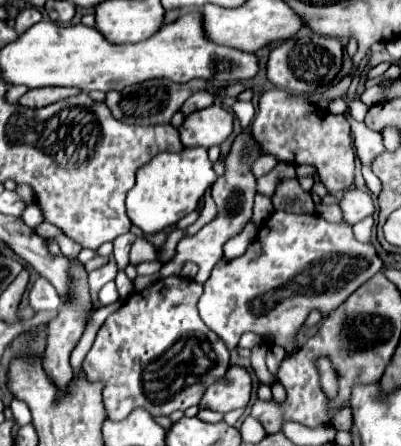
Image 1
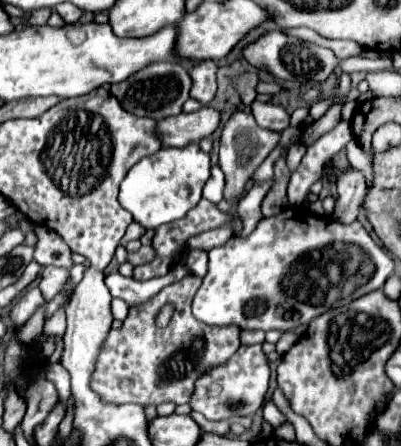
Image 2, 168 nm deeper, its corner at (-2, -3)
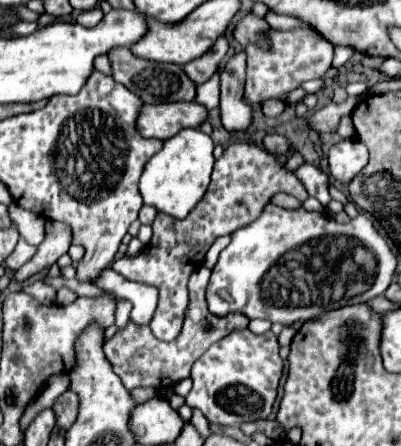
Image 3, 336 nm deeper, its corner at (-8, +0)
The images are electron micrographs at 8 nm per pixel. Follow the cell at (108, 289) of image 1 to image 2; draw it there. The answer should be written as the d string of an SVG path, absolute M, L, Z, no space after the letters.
M184 264L174 266L170 270L170 274L162 276L162 278L152 278L146 282L126 278L120 272L112 272L106 276L106 286L114 298L122 298L130 308L138 308L138 306L144 306L150 298L154 298L164 286L168 286L170 282L176 282L178 278L182 278L186 274L188 274L188 268Z

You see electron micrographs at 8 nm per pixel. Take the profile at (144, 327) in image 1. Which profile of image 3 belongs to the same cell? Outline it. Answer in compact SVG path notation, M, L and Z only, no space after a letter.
M198 267L190 275L190 283L188 283L190 305L186 309L184 327L174 341L170 341L170 343L160 341L152 335L148 325L134 325L132 321L128 321L128 325L122 331L118 331L112 339L106 341L104 353L106 353L108 361L112 363L114 373L120 377L120 381L124 383L124 387L128 391L138 389L138 387L154 387L158 391L174 387L182 379L190 377L190 369L192 369L194 361L200 359L200 355L204 355L204 351L208 351L208 347L212 343L218 343L220 339L224 339L224 335L230 335L236 329L248 327L248 319L240 313L216 317L208 311L206 299L204 299L208 275L210 275L210 269L206 269L206 267Z

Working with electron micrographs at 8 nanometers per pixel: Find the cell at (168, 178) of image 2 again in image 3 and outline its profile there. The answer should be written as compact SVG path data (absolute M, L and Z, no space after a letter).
M184 129L172 139L166 139L164 147L146 163L144 175L140 177L140 195L144 205L152 205L158 213L172 215L174 219L184 219L208 189L214 171L212 151L212 139L198 129Z

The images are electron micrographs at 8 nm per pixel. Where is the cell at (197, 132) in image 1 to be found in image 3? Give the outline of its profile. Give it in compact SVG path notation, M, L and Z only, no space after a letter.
M162 103L162 105L144 105L138 117L138 131L142 137L170 139L180 129L194 127L198 129L208 119L208 109L200 103Z

